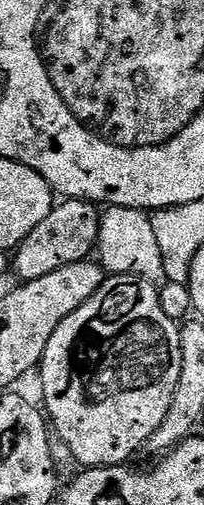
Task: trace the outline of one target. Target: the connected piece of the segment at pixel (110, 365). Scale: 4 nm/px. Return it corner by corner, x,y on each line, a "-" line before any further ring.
132,274
104,277
99,291
57,324
57,332
53,332
45,346
37,375
43,381
42,405
46,417
58,441
60,438
67,445
80,467
122,466
138,450
142,451
149,436
161,428
183,371
179,332
177,323
161,312
159,286

